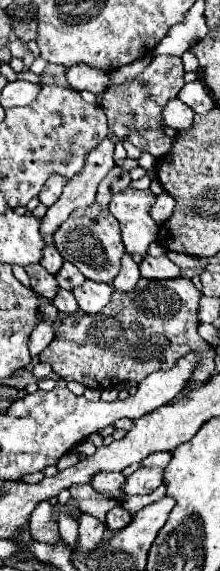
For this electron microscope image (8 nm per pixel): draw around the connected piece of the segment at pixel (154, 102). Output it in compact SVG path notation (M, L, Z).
M155 55L151 65L137 75L131 83L123 85L111 85L101 99L101 107L105 109L105 115L109 119L109 129L113 135L119 139L125 139L127 135L135 131L145 131L145 129L165 129L165 123L161 119L161 111L165 109L165 103L169 99L177 97L179 89L185 85L183 81L183 63L181 57L173 55Z

